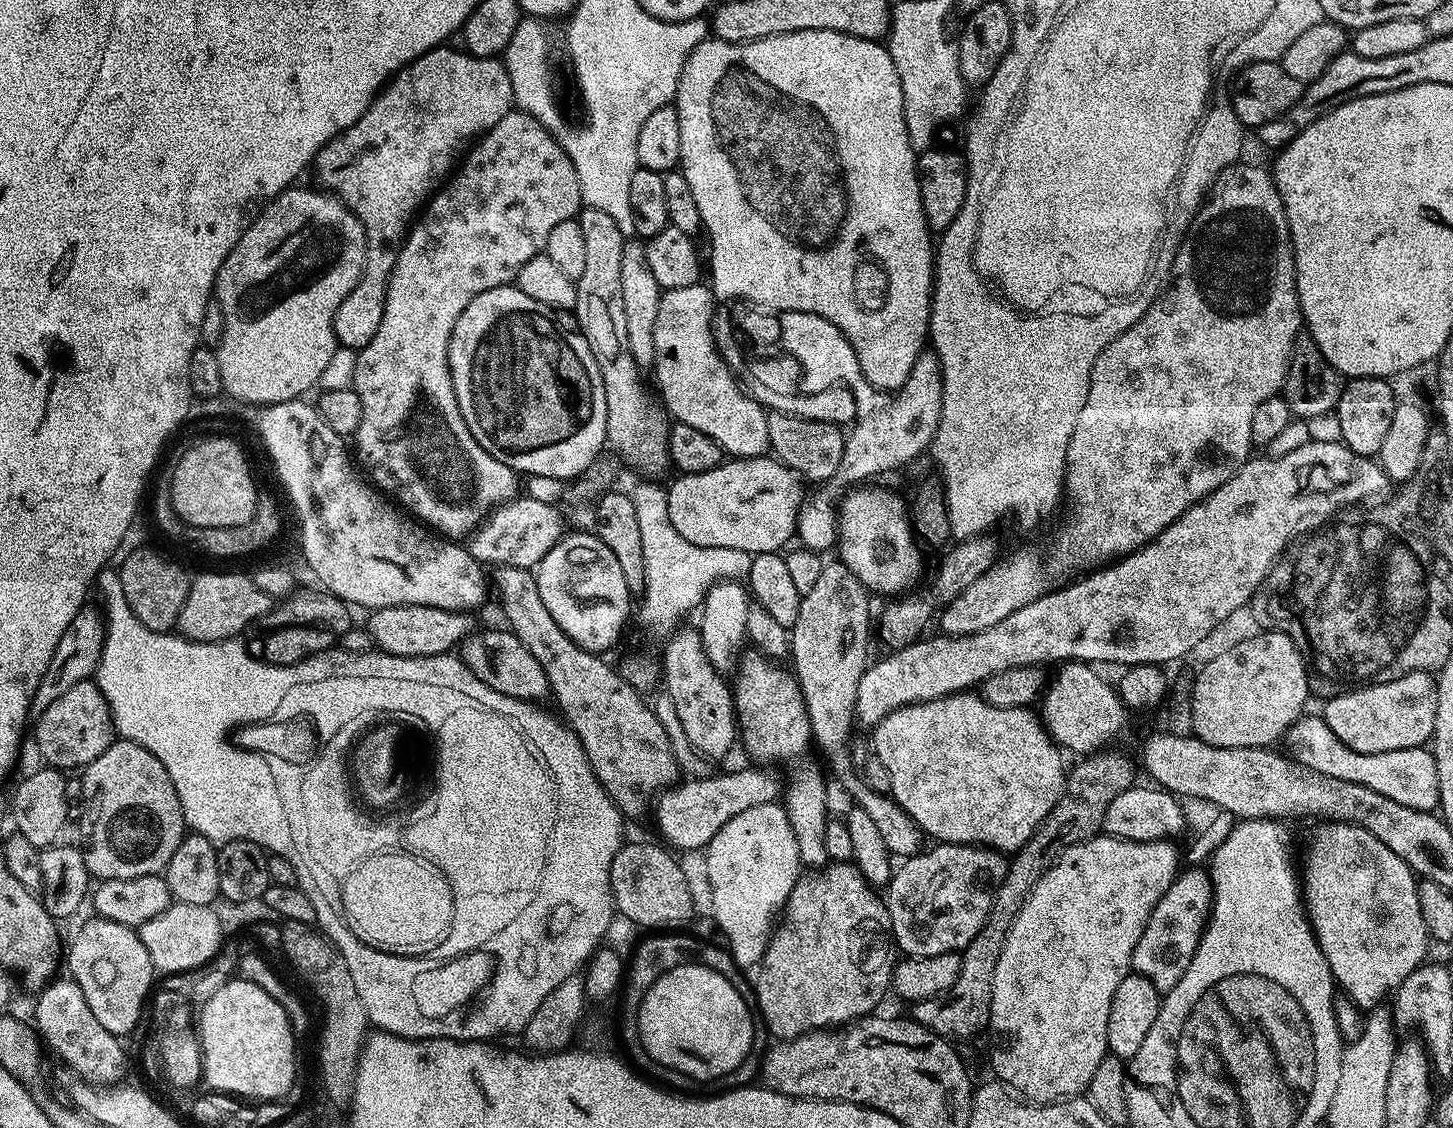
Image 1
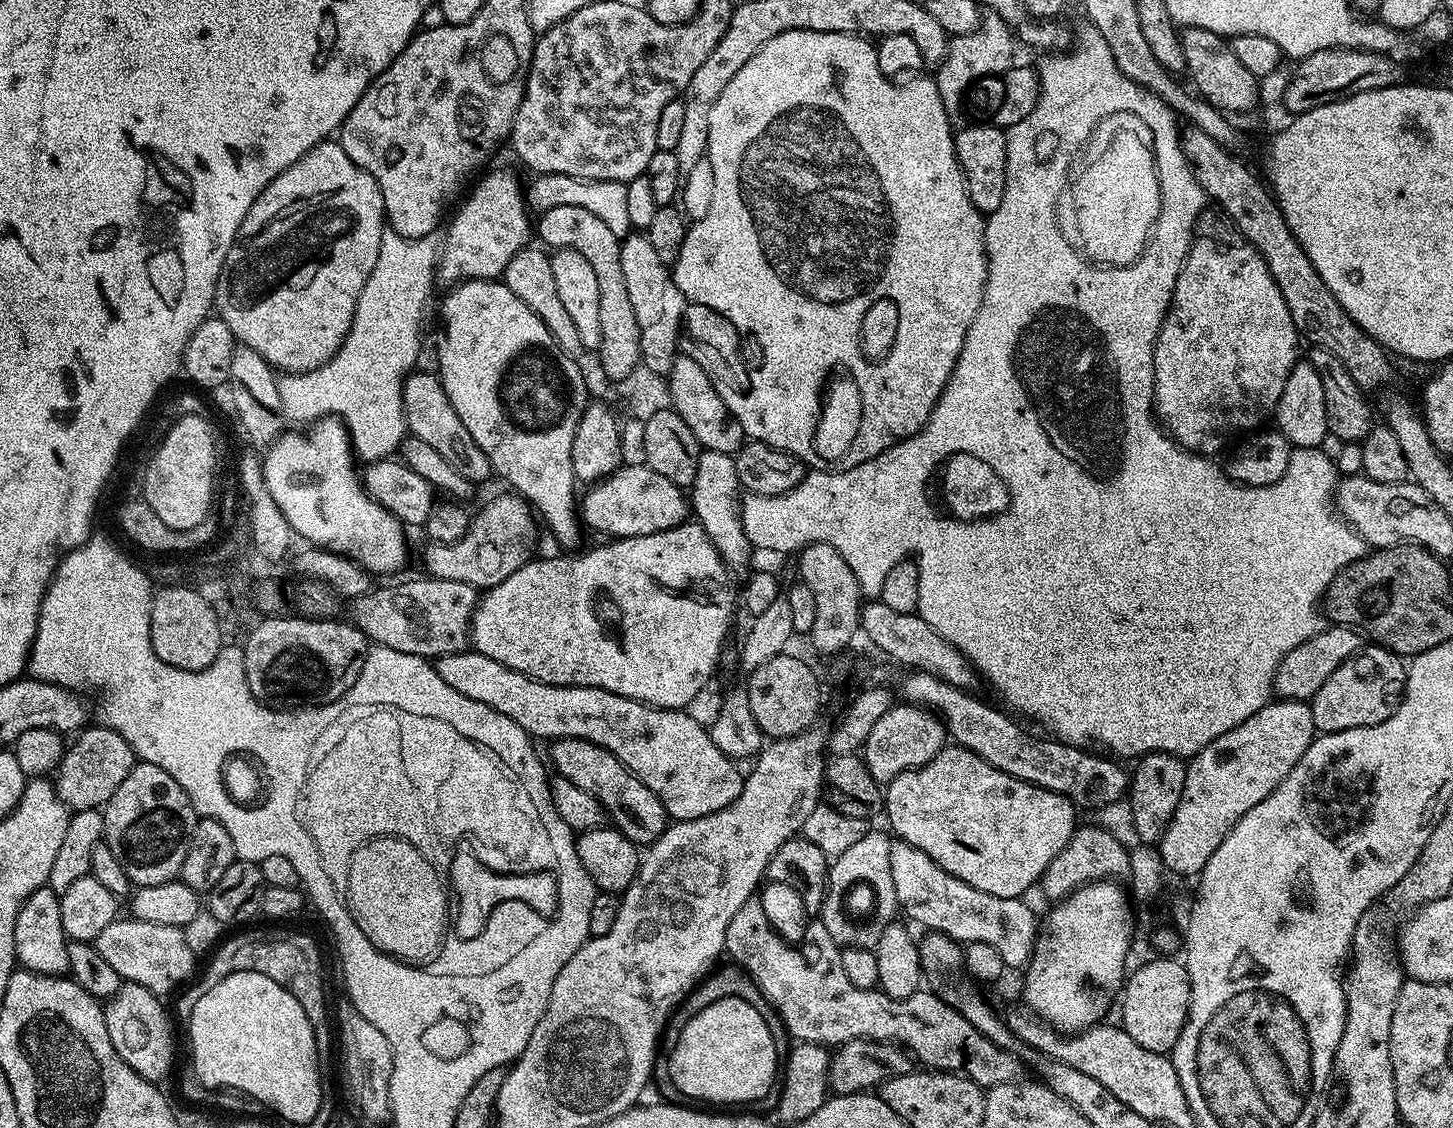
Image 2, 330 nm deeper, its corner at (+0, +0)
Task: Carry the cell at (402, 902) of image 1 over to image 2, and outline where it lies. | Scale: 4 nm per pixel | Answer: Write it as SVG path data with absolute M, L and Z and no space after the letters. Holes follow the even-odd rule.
M377 836L361 843L350 858L350 874L346 889L346 903L360 935L368 939L378 952L400 958L405 964L425 965L438 954L446 929L450 924L450 896L446 884L440 881L441 873L408 840L399 836Z

